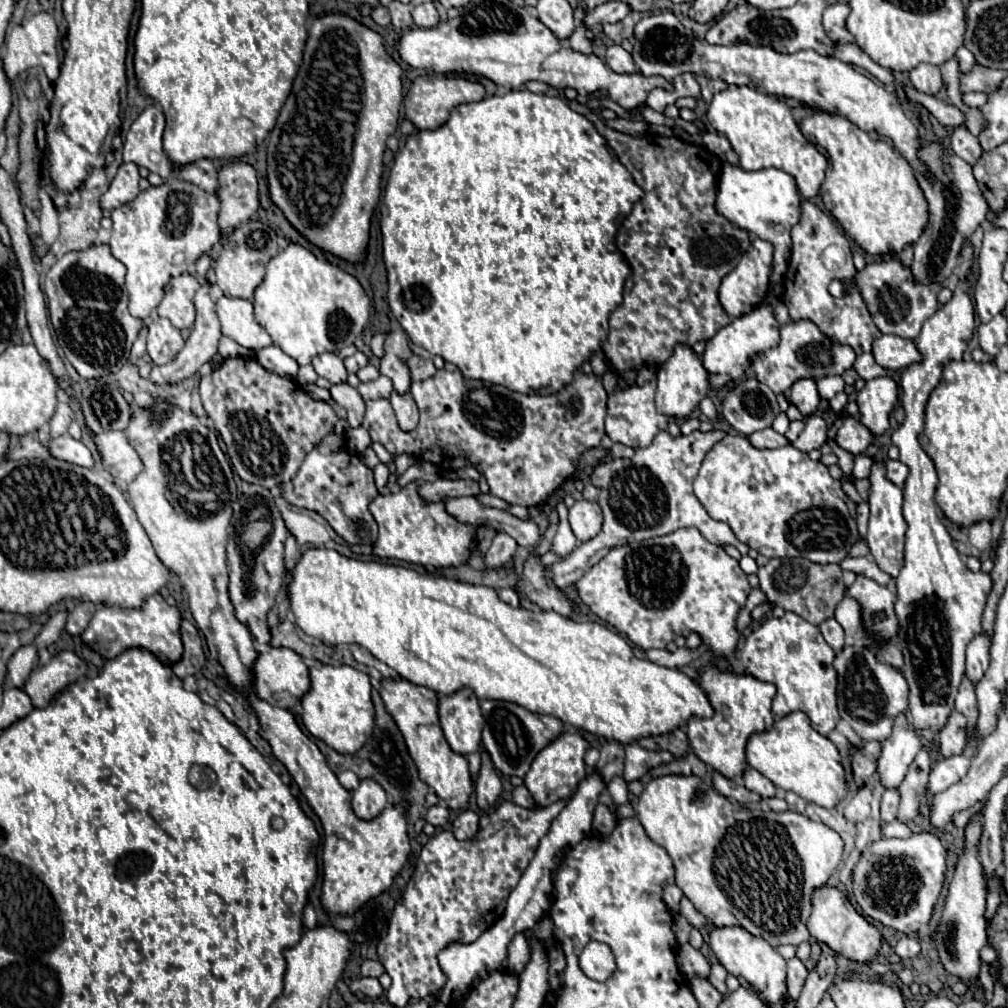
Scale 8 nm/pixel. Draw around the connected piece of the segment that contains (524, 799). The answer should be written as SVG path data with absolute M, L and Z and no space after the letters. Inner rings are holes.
M517 785L513 789L513 803L521 805L521 807L527 807L527 809L533 807L533 799L531 799L531 795L529 795L529 791L527 791L525 785Z

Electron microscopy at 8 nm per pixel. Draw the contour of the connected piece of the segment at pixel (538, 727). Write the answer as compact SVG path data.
M481 701L481 713L485 719L483 747L491 755L495 769L509 777L523 777L529 771L535 755L565 731L557 717L531 713L525 707L507 701Z

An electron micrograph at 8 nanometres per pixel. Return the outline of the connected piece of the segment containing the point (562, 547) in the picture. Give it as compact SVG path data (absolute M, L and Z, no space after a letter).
M559 499L555 507L557 507L557 513L559 513L559 527L557 527L557 533L555 533L555 539L553 539L553 551L557 555L565 557L575 549L577 539L575 539L569 523L567 523L567 507L565 507L563 499Z

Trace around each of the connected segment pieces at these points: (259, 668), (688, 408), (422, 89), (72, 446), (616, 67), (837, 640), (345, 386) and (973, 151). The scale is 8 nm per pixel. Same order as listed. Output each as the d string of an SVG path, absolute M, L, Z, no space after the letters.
M271 647L269 651L259 653L259 657L255 661L255 667L253 667L253 675L255 675L255 691L257 691L257 695L261 699L265 699L267 703L271 703L273 707L295 709L301 703L301 697L311 687L307 665L303 663L301 655L297 655L291 649Z
M677 345L675 353L659 367L657 373L657 397L655 397L657 411L673 419L687 419L689 413L699 405L699 401L707 397L707 391L709 391L709 381L701 359L689 347Z
M417 77L413 81L413 87L405 95L405 113L407 119L417 127L417 129L437 129L441 127L447 119L453 107L461 103L473 103L481 101L485 97L485 89L479 83L459 79L459 77Z
M71 435L51 439L49 441L49 449L51 449L51 455L55 455L61 461L67 461L67 463L73 463L73 465L81 465L81 467L87 467L87 469L95 467L93 453L81 441L73 439Z
M611 45L611 47L607 47L605 61L607 61L607 65L609 65L615 73L635 73L635 71L637 71L637 67L635 67L635 63L633 63L633 57L631 57L621 45Z
M835 619L823 621L823 623L819 625L819 629L821 629L825 641L827 641L833 649L841 649L841 647L843 647L843 637L845 637L845 633L843 633L843 627L841 627Z
M339 383L339 385L331 385L331 399L347 409L347 423L349 427L359 427L361 419L365 415L365 401L361 399L359 391L355 387L351 387L349 383Z
M963 125L955 127L955 131L953 131L953 135L951 135L951 149L953 149L953 153L957 157L967 161L969 165L977 163L977 159L983 153L983 149L979 145L979 139L975 135L971 135L969 129L963 127Z

